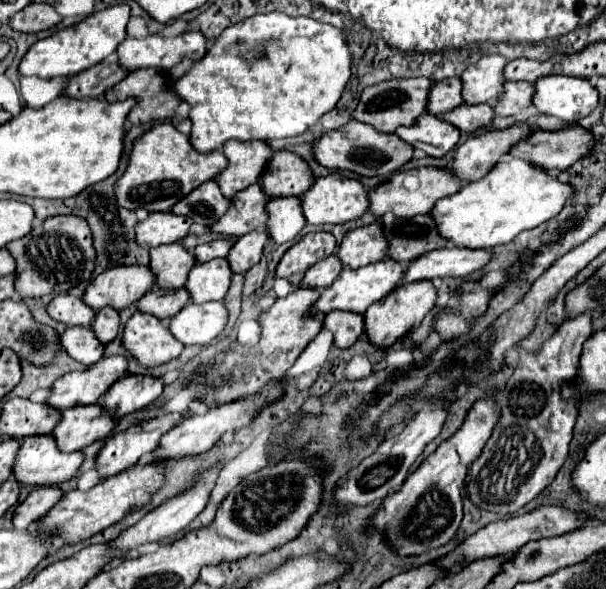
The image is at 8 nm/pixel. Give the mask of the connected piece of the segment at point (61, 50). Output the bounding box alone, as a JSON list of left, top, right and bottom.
[18,3,130,79]

